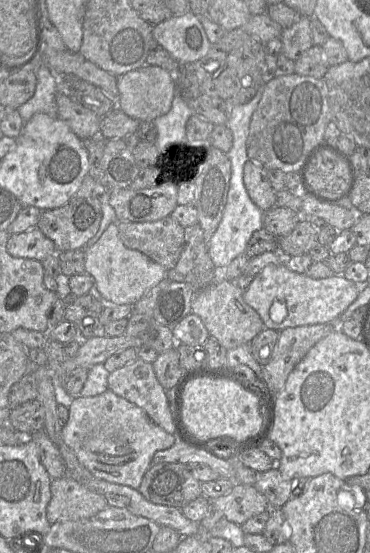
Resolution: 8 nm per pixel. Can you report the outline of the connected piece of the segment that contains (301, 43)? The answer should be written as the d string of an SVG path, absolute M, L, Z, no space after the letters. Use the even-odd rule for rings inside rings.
M299 16L293 25L282 30L279 38L282 42L281 54L292 61L296 61L313 46L311 18Z

